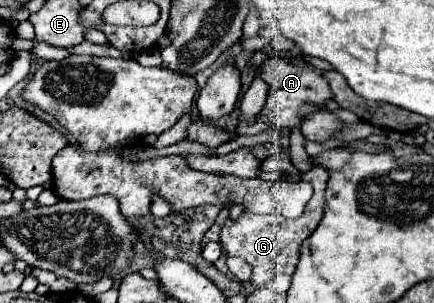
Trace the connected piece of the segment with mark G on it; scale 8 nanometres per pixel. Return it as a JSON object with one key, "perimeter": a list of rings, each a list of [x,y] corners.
{"perimeter":[[[314,165],[310,171],[300,173],[302,181],[308,181],[314,187],[314,195],[308,201],[308,207],[304,209],[304,215],[298,219],[286,219],[286,223],[270,221],[270,215],[254,215],[246,213],[240,215],[236,221],[226,221],[220,233],[220,243],[228,257],[242,257],[252,267],[252,283],[256,287],[262,287],[266,281],[270,281],[274,275],[284,273],[292,275],[296,271],[296,263],[300,261],[300,245],[304,239],[312,235],[312,231],[318,227],[322,213],[324,213],[324,189],[328,183],[328,169]]]}

